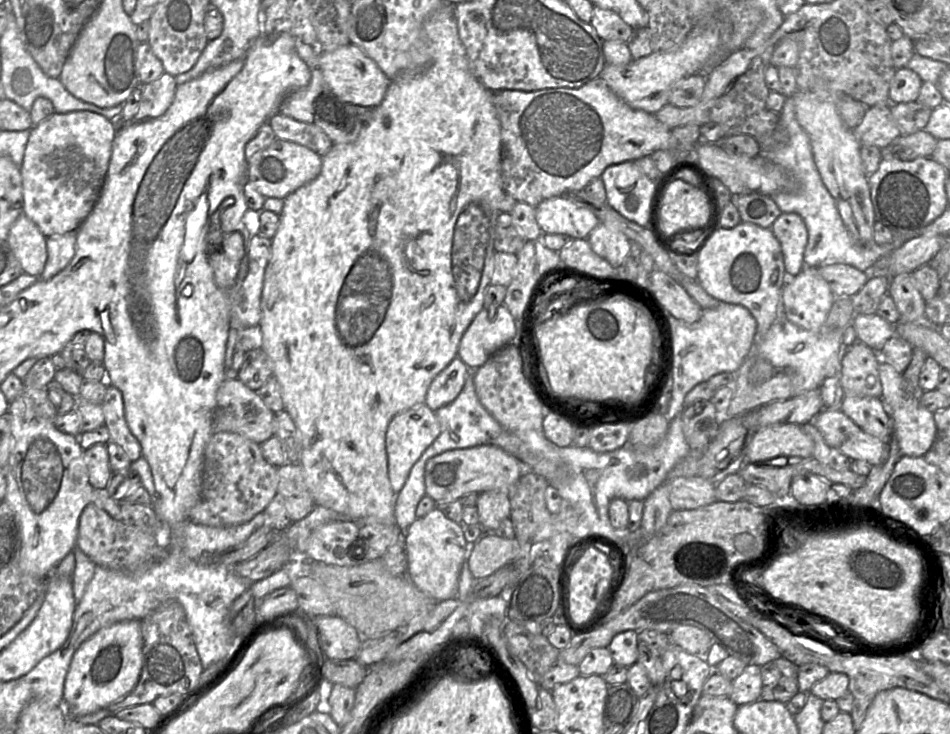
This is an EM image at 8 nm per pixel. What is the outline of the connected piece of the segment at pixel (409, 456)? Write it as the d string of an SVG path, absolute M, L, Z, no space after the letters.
M426 404L412 407L395 415L386 431L386 453L388 477L395 494L403 488L409 472L424 451L432 444L440 433L440 425L435 412Z

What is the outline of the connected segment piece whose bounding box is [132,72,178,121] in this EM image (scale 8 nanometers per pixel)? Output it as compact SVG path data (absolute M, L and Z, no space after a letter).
M166 72L145 84L139 109L132 121L145 121L163 115L174 100L177 86L175 77Z

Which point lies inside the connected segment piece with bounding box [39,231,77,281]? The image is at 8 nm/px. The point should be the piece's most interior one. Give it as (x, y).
(61, 248)

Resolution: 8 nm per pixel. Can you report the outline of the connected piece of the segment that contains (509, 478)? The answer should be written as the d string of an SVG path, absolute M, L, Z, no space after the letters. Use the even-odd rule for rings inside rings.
M481 445L472 448L454 449L443 452L427 461L425 466L425 494L437 504L458 500L463 495L471 492L480 494L485 491L499 490L507 491L509 496L511 488L517 483L523 473L523 463L499 447Z

